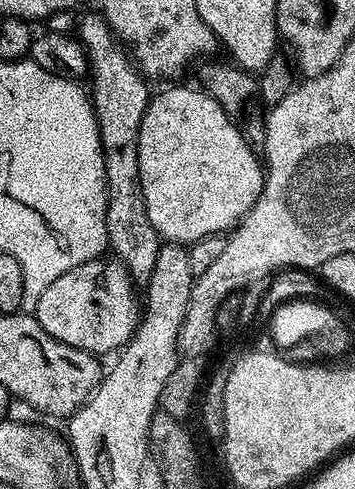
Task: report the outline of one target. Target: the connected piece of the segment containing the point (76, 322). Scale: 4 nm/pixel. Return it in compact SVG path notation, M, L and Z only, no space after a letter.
M111 258L90 260L61 274L45 294L38 296L33 315L53 338L77 350L114 353L131 339L137 323L137 304L135 308L131 288L133 281L122 264Z

